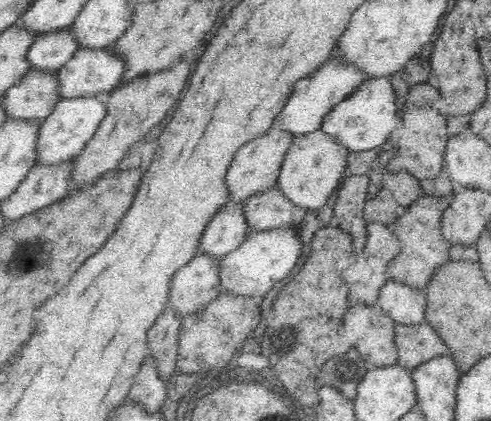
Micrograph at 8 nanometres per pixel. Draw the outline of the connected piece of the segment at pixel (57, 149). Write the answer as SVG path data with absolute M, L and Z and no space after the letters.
M100 97L60 99L52 108L51 114L38 124L34 140L34 164L51 166L71 162L92 137L105 111L105 99Z

